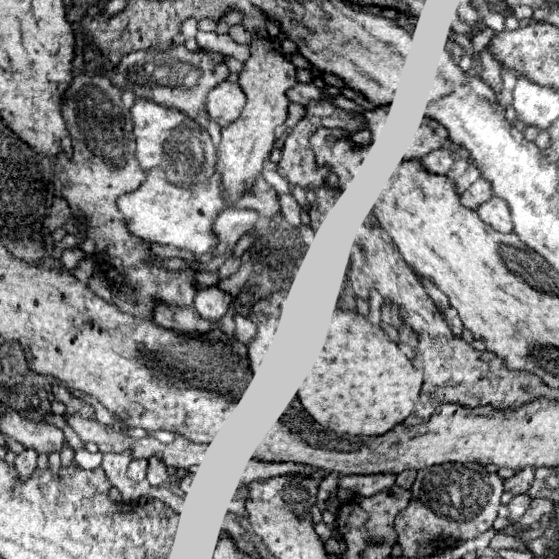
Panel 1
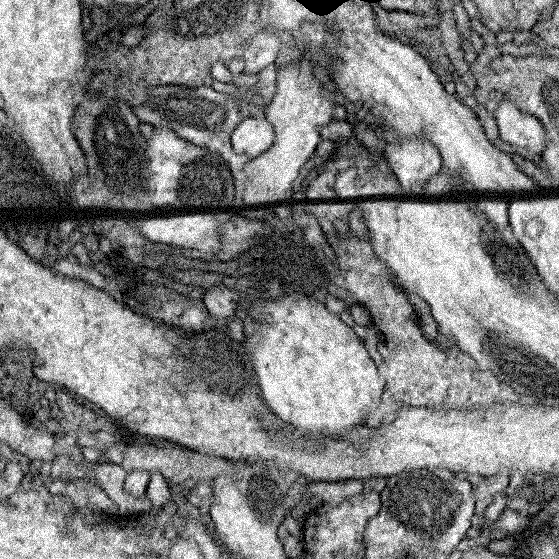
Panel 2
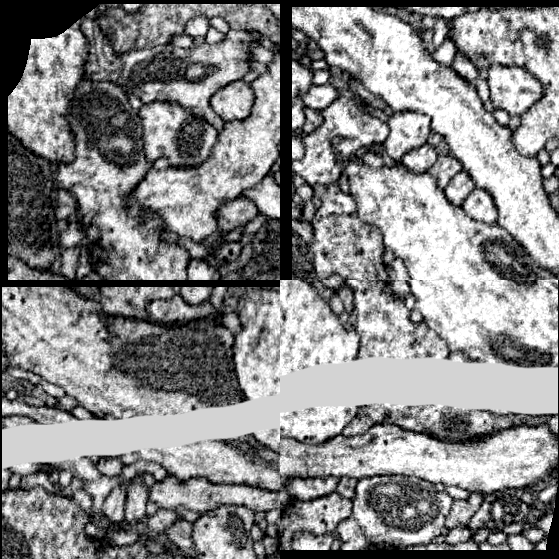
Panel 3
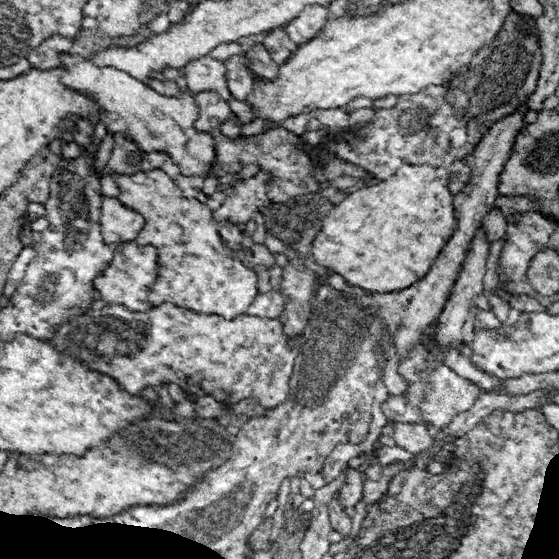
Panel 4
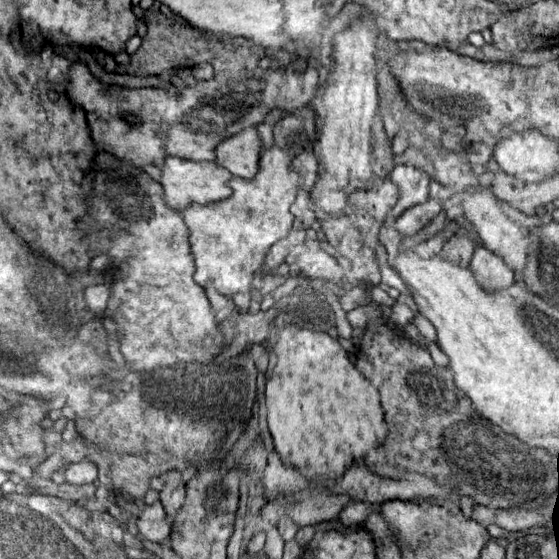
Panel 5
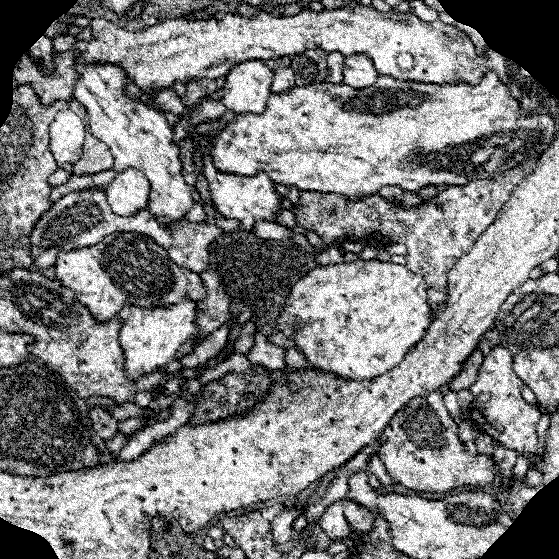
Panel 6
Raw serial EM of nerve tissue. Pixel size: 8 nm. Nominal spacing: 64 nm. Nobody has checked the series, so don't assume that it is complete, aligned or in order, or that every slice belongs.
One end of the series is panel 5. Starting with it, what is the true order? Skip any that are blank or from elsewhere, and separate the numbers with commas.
5, 4, 3, 1, 2, 6

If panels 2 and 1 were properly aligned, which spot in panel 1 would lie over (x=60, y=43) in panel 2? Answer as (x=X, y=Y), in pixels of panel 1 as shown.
(x=41, y=26)

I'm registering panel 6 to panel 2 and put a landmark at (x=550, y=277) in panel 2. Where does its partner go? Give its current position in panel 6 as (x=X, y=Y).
(x=448, y=76)

